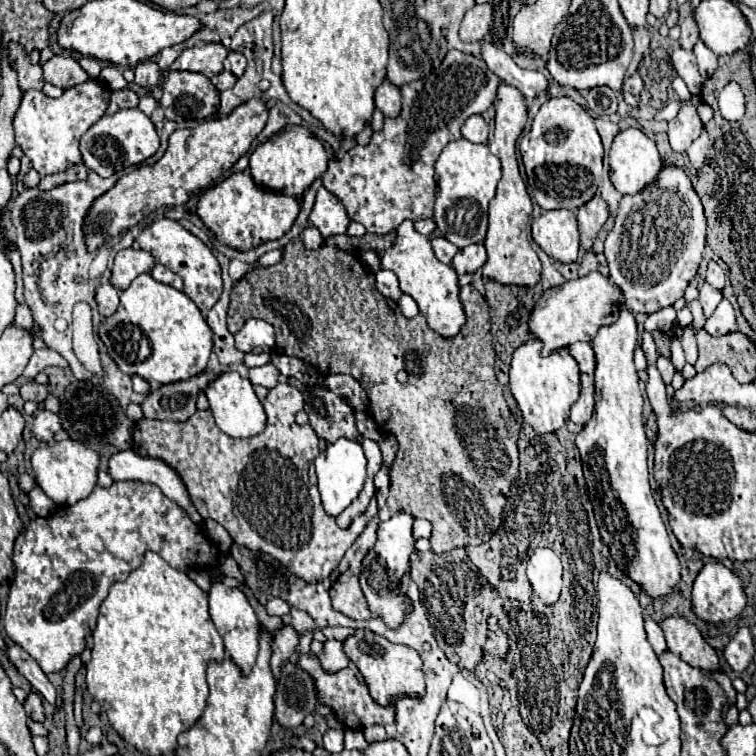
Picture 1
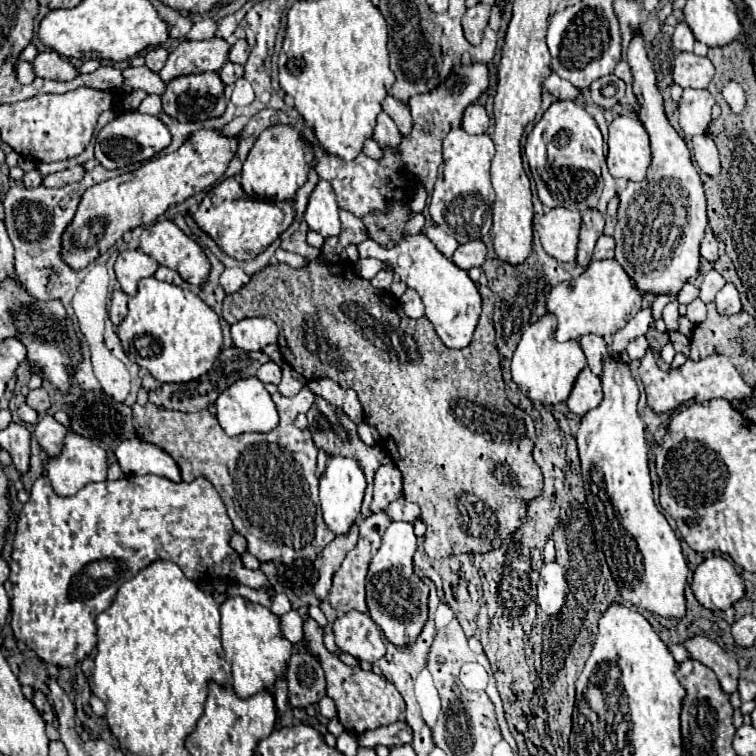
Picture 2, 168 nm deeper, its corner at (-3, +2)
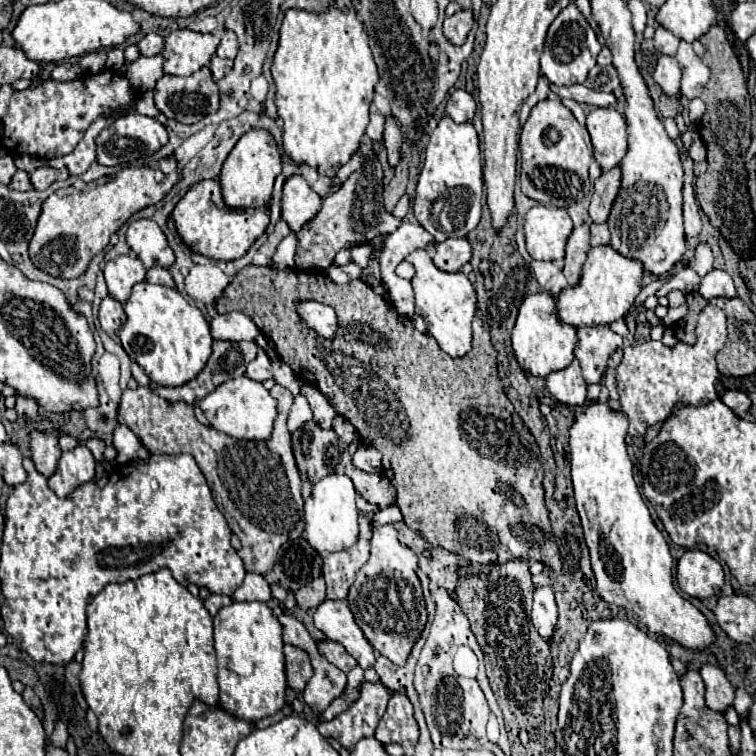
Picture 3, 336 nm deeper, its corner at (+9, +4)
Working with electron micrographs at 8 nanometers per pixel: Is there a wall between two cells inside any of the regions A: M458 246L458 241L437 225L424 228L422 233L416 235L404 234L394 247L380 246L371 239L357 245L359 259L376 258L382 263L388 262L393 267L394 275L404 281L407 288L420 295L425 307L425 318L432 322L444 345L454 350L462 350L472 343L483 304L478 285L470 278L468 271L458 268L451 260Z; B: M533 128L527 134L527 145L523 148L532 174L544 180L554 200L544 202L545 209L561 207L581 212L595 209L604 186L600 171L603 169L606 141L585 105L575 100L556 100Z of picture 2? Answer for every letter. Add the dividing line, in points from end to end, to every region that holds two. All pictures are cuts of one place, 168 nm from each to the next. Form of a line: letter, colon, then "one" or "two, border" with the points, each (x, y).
A: two, border (421, 233), (436, 246), (450, 258)
B: one

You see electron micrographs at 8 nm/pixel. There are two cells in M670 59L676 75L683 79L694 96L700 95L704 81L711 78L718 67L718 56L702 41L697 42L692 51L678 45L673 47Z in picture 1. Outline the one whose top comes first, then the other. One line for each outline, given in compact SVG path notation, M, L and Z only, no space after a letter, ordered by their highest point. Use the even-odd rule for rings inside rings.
M702 41L697 42L692 50L695 53L695 58L698 62L698 71L706 81L711 78L718 67L718 56L705 46Z
M678 45L673 47L670 55L671 64L675 68L676 75L683 79L691 95L699 96L704 78L698 71L698 62L693 51L684 50Z

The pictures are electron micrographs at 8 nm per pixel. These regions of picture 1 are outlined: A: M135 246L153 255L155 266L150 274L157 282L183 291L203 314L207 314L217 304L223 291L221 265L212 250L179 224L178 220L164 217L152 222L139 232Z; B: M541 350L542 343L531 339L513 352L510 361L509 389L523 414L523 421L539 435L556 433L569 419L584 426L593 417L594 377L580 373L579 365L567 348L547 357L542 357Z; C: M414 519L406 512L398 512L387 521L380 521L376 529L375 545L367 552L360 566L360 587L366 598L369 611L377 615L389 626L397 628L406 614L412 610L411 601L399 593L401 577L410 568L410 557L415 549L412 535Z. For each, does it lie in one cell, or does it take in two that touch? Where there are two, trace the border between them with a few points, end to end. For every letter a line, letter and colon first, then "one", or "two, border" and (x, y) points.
A: two, border (155, 263), (162, 263), (176, 273), (182, 279), (182, 290)
B: two, border (580, 373), (579, 394), (570, 406), (570, 418)
C: one

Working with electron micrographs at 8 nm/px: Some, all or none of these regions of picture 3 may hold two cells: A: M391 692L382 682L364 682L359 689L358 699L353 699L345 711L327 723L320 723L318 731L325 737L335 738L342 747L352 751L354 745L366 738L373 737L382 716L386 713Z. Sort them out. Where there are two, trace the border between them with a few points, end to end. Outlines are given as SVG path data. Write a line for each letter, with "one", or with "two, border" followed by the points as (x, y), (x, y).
A: one

